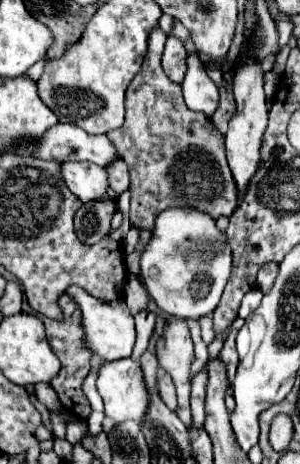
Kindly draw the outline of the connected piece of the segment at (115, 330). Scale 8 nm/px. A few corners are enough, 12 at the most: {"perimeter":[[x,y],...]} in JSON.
{"perimeter":[[66,293],[82,311],[88,347],[104,361],[130,357],[136,329],[122,299]]}

